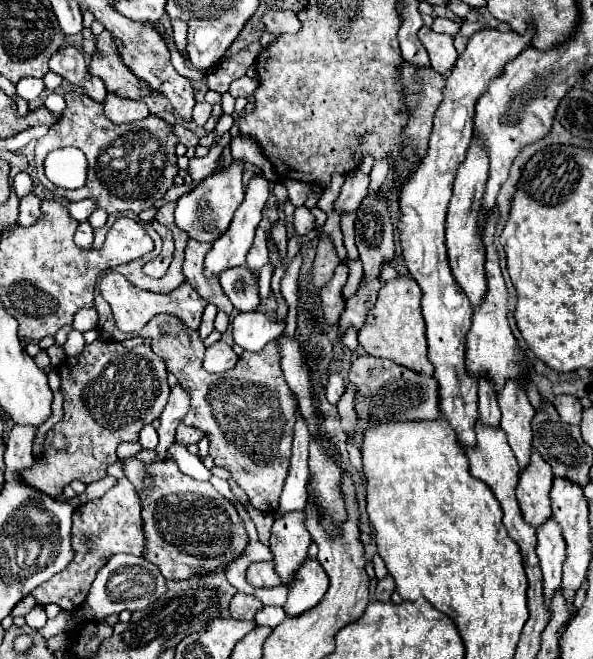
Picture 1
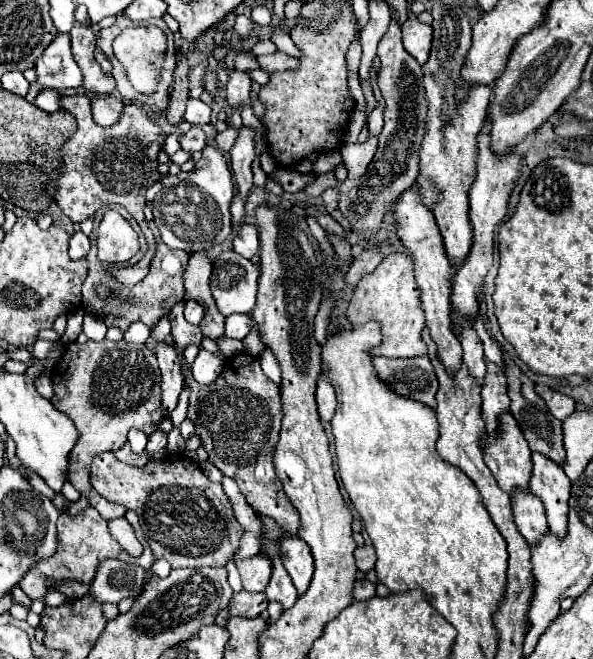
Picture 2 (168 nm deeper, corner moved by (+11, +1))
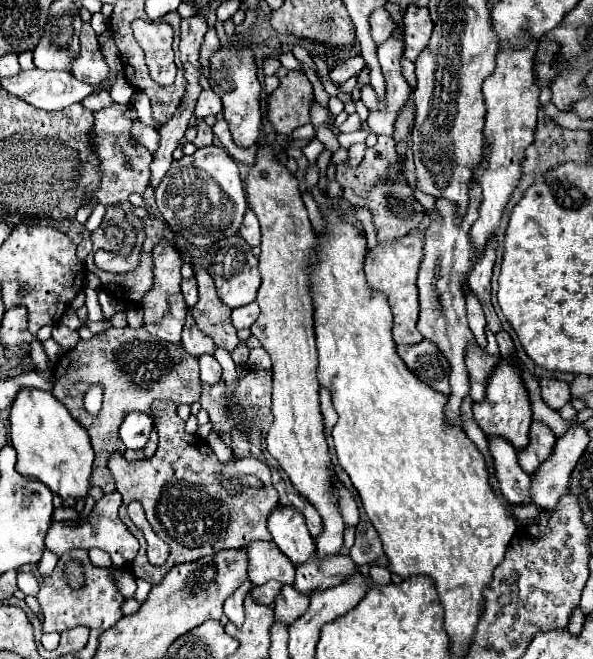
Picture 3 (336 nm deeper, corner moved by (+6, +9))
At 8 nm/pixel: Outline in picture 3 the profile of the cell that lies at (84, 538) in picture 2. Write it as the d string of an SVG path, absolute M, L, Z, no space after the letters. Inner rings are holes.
M113 491L109 495L105 495L101 501L95 503L93 511L89 513L87 521L79 527L65 527L63 523L53 523L47 531L47 537L45 537L45 547L49 551L53 551L55 555L63 555L65 551L69 549L91 549L91 547L99 547L103 551L107 551L113 559L113 565L115 567L127 567L135 553L137 553L137 539L127 531L127 527L121 523L119 515L117 515L117 509L121 505L121 493Z

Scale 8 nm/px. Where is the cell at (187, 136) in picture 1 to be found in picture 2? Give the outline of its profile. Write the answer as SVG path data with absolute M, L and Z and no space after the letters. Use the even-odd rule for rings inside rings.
M192 127L190 131L182 133L178 137L178 141L180 141L182 149L188 151L188 153L200 153L206 147L206 135L200 127Z

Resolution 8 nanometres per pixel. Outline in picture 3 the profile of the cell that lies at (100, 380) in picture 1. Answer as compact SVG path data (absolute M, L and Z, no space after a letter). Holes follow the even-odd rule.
M125 327L125 329L109 329L105 333L97 333L91 341L79 341L71 351L67 351L55 365L53 369L53 377L55 377L55 389L53 395L57 399L61 399L61 403L67 407L67 411L71 413L71 417L75 421L79 421L91 435L91 445L95 449L95 463L93 463L93 477L91 483L101 487L105 493L113 493L115 485L113 485L113 477L109 473L107 461L113 453L125 453L125 445L119 443L119 423L123 421L123 417L131 411L143 411L143 413L151 413L151 403L155 399L171 399L177 403L195 403L201 397L201 379L199 379L199 365L197 359L189 357L185 353L185 349L181 345L169 345L167 341L161 341L153 335L149 335L143 327ZM93 383L101 383L105 389L105 397L103 397L103 409L97 417L87 415L83 409L83 395L87 391L89 385Z

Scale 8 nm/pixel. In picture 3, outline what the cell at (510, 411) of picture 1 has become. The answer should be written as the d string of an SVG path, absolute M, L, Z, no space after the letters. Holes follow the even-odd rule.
M487 329L487 345L485 349L481 349L479 345L469 345L467 349L467 369L469 369L469 383L471 383L471 391L469 395L473 397L473 401L483 401L485 399L485 383L487 377L491 375L491 371L495 369L497 361L499 361L499 347L495 341L495 335Z

